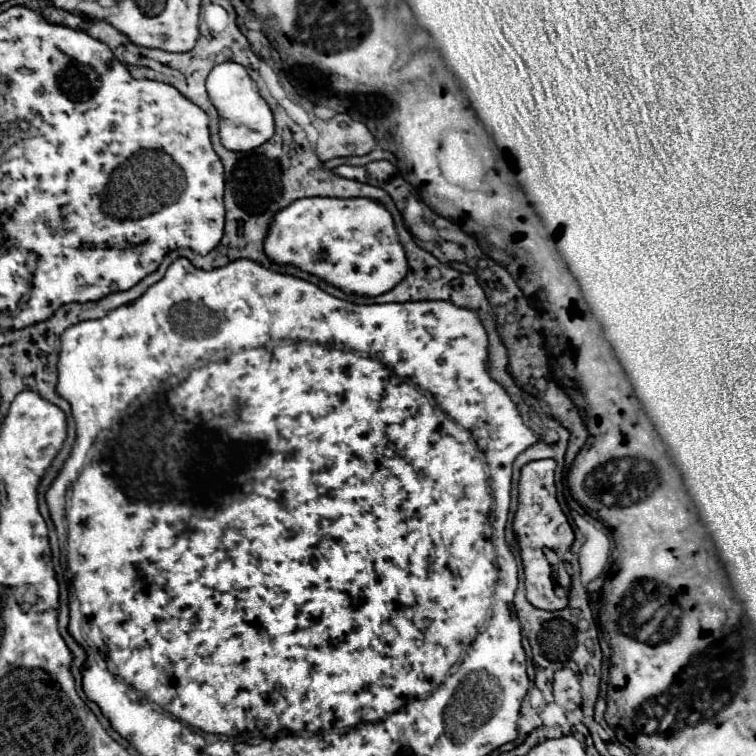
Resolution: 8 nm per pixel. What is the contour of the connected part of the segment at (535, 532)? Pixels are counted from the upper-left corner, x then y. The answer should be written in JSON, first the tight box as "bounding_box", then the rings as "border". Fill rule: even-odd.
{"bounding_box":[513,460,573,610],"border":[[[535,460],[523,466],[521,480],[519,480],[519,510],[513,520],[515,534],[519,538],[521,546],[521,560],[525,566],[525,588],[527,588],[527,600],[541,610],[561,610],[567,608],[569,602],[569,588],[571,578],[565,572],[565,566],[557,566],[557,582],[551,578],[551,566],[543,554],[543,548],[551,550],[569,550],[573,544],[573,528],[567,522],[567,516],[563,514],[559,502],[557,502],[557,490],[553,482],[555,472],[555,460]],[[555,584],[561,586],[561,594],[555,594]]]}

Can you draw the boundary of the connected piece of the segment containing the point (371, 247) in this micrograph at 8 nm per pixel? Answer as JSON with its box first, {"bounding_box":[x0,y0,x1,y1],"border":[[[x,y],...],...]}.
{"bounding_box":[265,198,407,296],"border":[[[301,198],[273,218],[265,254],[277,264],[293,264],[321,280],[359,296],[379,296],[407,274],[405,250],[387,208],[371,198]]]}

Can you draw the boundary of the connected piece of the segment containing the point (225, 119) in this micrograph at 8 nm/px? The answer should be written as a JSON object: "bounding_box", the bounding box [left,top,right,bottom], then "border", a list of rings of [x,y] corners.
{"bounding_box":[207,62,275,152],"border":[[[235,62],[217,64],[207,76],[207,92],[215,108],[219,110],[219,136],[227,150],[249,152],[265,144],[275,134],[273,112],[261,98],[255,82],[249,78],[247,70]]]}

